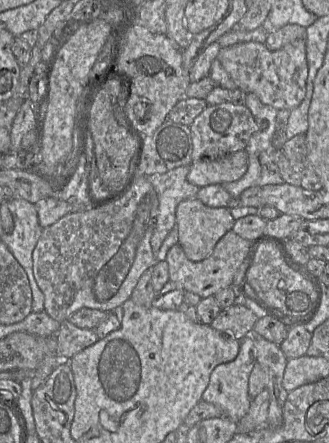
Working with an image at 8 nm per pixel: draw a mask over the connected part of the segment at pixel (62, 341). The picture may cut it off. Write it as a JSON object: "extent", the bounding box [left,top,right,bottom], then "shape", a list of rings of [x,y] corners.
{"extent":[55,319,99,359],"shape":[[[69,319],[60,323],[60,328],[55,335],[59,357],[67,359],[71,359],[99,340],[95,329],[80,328]]]}

